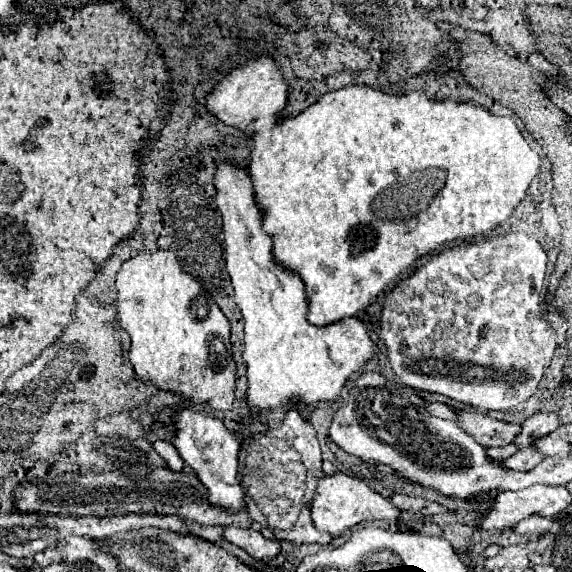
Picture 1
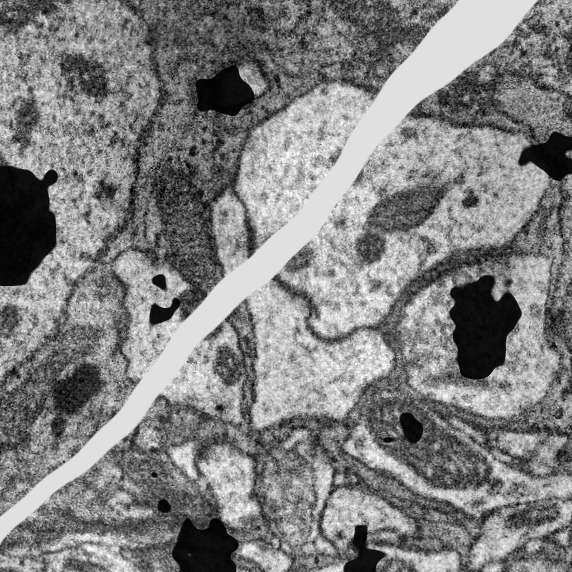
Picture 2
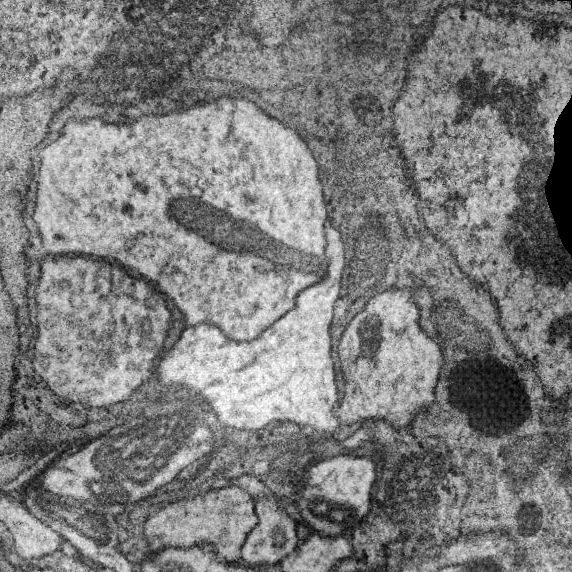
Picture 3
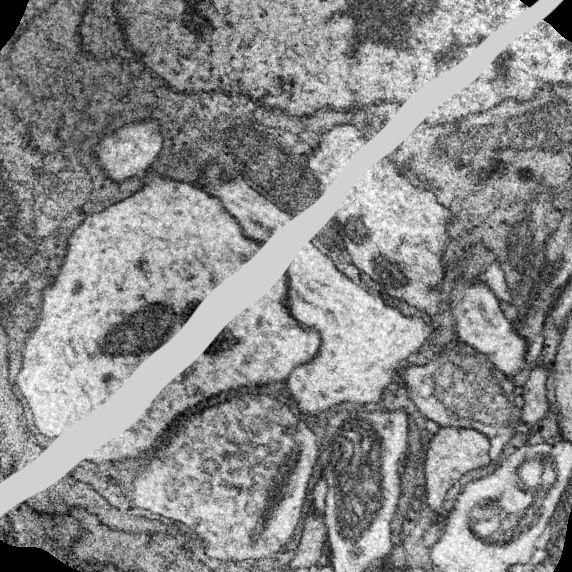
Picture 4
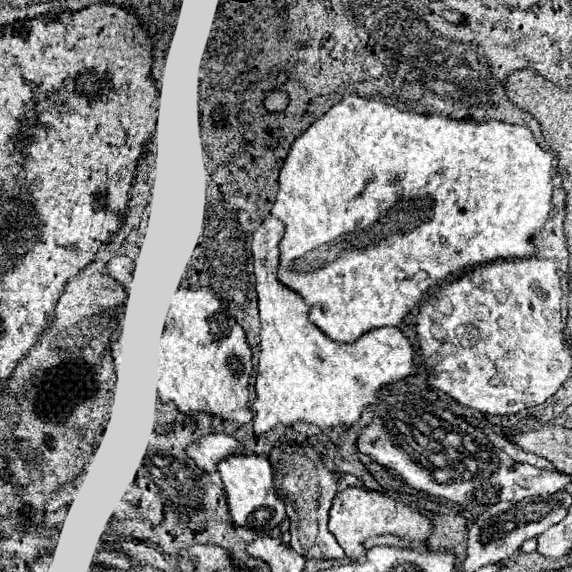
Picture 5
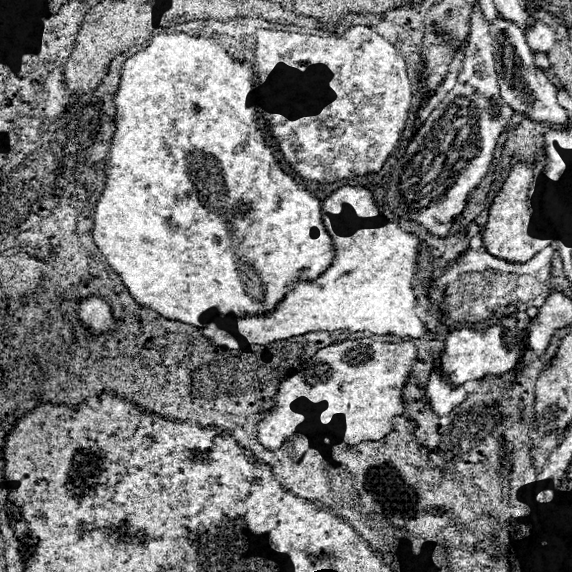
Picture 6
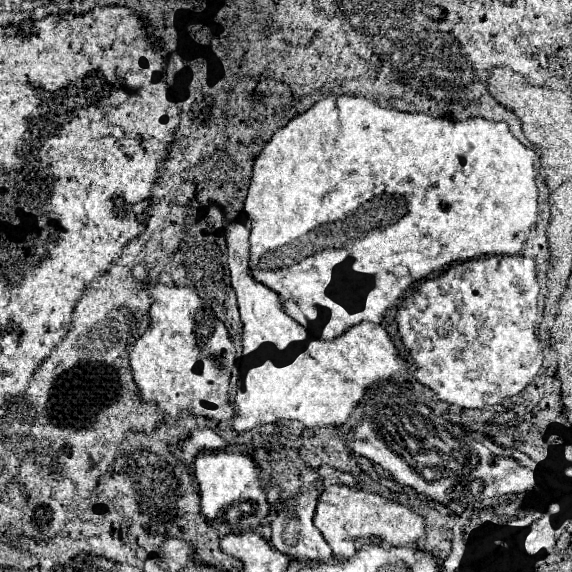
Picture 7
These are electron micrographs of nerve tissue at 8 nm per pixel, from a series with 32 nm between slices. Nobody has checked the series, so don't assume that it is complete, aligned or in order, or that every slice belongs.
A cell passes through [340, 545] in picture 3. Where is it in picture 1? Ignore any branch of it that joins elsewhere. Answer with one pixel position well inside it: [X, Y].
[262, 550]

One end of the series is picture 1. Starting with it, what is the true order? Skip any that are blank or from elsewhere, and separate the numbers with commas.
1, 4, 2, 6, 5, 7, 3

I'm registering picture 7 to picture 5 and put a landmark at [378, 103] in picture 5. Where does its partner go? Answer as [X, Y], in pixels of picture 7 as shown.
[361, 99]

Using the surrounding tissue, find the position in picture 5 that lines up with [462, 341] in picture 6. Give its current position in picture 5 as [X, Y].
[256, 469]

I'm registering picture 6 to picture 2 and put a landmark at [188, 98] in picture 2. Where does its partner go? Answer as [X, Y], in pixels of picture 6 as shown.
[109, 368]

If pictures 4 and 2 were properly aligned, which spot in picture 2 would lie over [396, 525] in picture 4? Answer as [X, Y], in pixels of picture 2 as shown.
[447, 506]

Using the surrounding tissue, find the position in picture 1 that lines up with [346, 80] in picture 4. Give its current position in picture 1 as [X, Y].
[82, 250]

